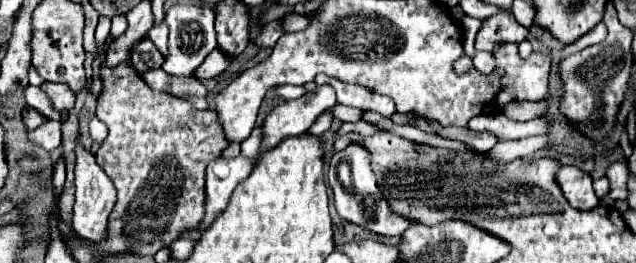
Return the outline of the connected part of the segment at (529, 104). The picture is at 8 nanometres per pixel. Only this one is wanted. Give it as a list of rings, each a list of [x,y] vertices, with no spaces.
[[[512,101],[508,103],[502,113],[512,119],[512,121],[528,121],[534,117],[540,117],[546,111],[546,103],[544,101]]]

